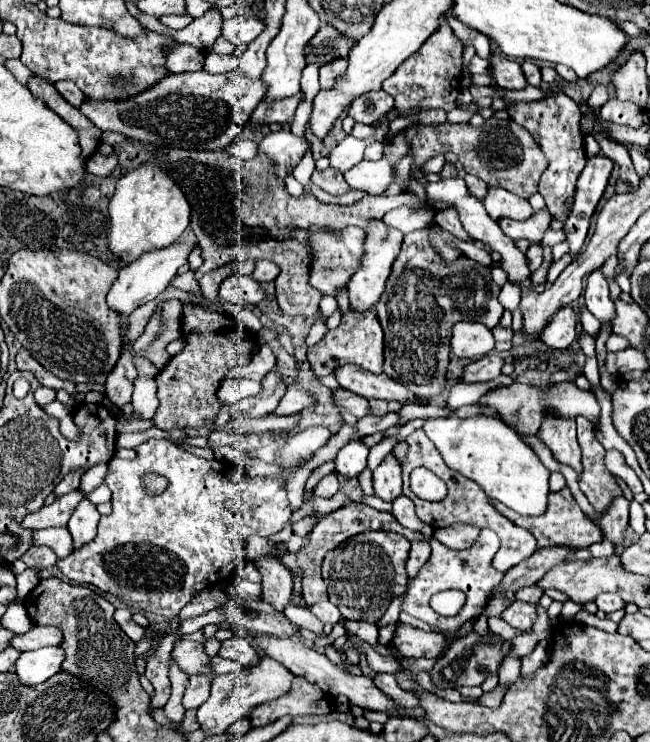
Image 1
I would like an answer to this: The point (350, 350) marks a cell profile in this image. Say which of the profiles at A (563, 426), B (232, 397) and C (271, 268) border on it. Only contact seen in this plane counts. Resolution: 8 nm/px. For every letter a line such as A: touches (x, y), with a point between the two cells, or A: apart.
A: apart
B: apart
C: apart

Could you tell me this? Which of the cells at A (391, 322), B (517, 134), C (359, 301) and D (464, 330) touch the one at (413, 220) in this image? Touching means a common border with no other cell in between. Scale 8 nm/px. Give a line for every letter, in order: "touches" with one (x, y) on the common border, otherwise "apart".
A: touches (416, 230)
B: apart
C: touches (392, 227)
D: apart

